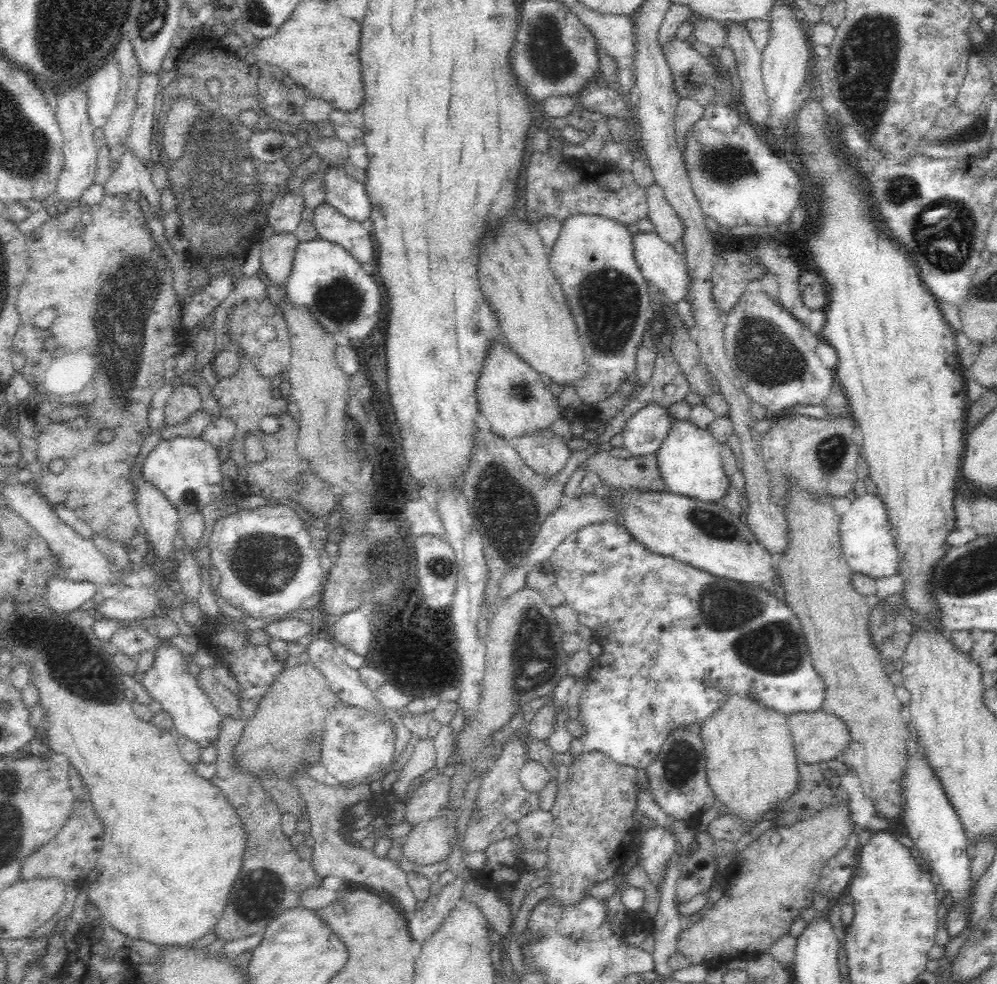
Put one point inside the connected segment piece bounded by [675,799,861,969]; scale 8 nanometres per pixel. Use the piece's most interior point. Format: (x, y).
(770, 882)

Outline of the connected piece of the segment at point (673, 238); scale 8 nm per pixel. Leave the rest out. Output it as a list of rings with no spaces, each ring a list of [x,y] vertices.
[[[655,182],[647,188],[647,218],[655,226],[655,233],[668,244],[674,245],[684,234],[683,222],[666,200],[661,186]]]

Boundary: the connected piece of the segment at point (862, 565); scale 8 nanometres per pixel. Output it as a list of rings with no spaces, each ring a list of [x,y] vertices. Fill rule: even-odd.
[[[864,492],[862,496],[856,496],[851,502],[850,508],[841,516],[839,533],[841,538],[841,550],[848,566],[853,573],[862,573],[870,578],[884,578],[896,575],[898,554],[896,544],[894,544],[890,526],[888,524],[888,515],[884,508],[884,503],[879,496]]]

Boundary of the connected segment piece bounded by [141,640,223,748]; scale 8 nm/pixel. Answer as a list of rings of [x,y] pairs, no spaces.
[[[168,640],[160,643],[153,652],[155,653],[154,662],[145,672],[141,682],[146,692],[162,706],[164,712],[170,714],[173,718],[172,728],[178,734],[192,740],[193,743],[200,744],[202,748],[214,744],[221,731],[219,724],[223,716],[202,690],[196,677],[188,672],[189,662],[184,659],[184,654]]]

